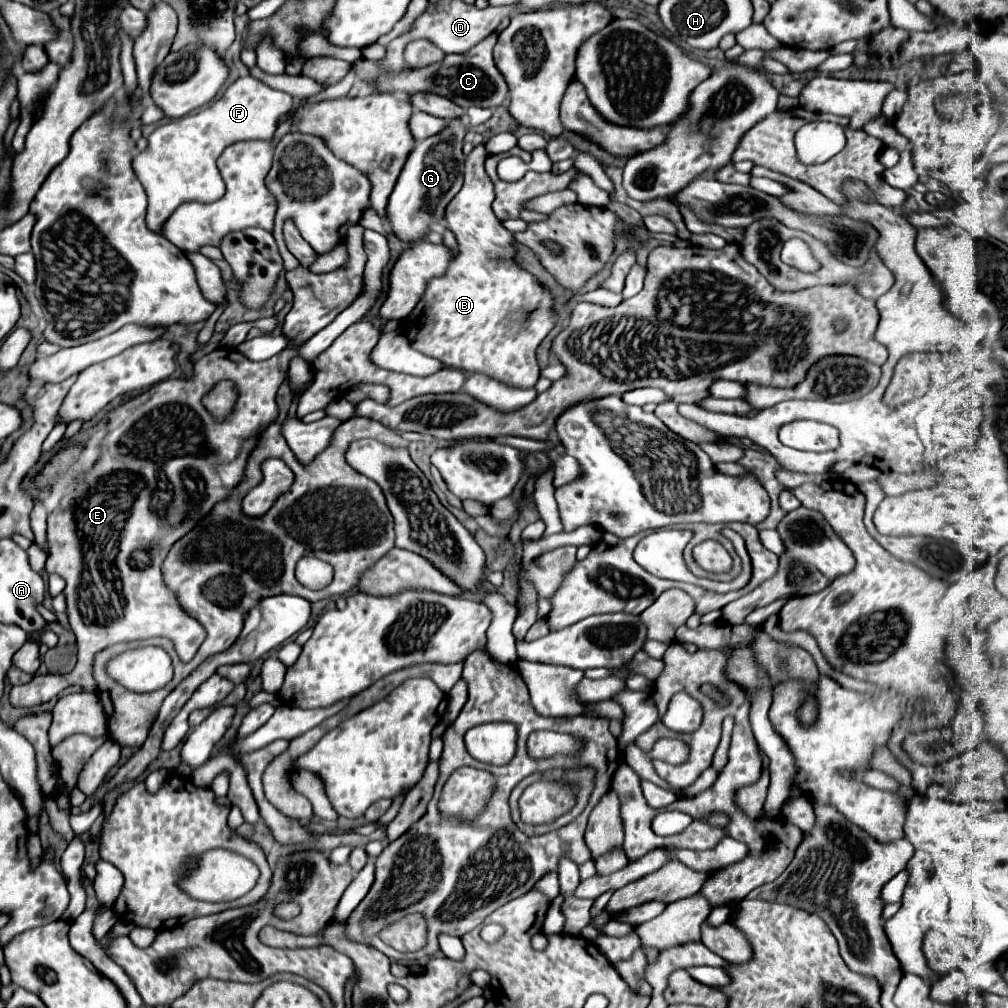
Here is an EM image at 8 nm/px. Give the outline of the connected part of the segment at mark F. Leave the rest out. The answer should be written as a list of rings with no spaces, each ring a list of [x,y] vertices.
[[[243,77],[229,85],[225,95],[209,107],[157,127],[149,137],[149,147],[133,159],[133,169],[149,197],[147,229],[161,235],[163,223],[187,201],[213,203],[221,199],[225,187],[215,161],[223,149],[237,143],[237,139],[271,139],[293,103],[291,95],[275,91],[253,77]]]

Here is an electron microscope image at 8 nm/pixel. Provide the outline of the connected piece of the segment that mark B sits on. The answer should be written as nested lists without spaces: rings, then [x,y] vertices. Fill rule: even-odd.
[[[483,145],[475,147],[467,155],[465,183],[445,211],[445,221],[447,221],[445,227],[455,233],[459,243],[459,255],[449,265],[445,275],[435,277],[427,283],[425,293],[419,299],[417,307],[403,321],[403,331],[411,347],[435,359],[443,359],[443,363],[447,363],[449,367],[487,373],[493,379],[527,389],[533,387],[539,379],[539,365],[535,359],[535,351],[557,323],[557,313],[553,311],[555,295],[547,285],[543,285],[533,273],[529,273],[515,259],[515,235],[501,225],[501,221],[495,217],[491,209],[495,191],[489,175],[483,169],[485,157],[487,151]]]

